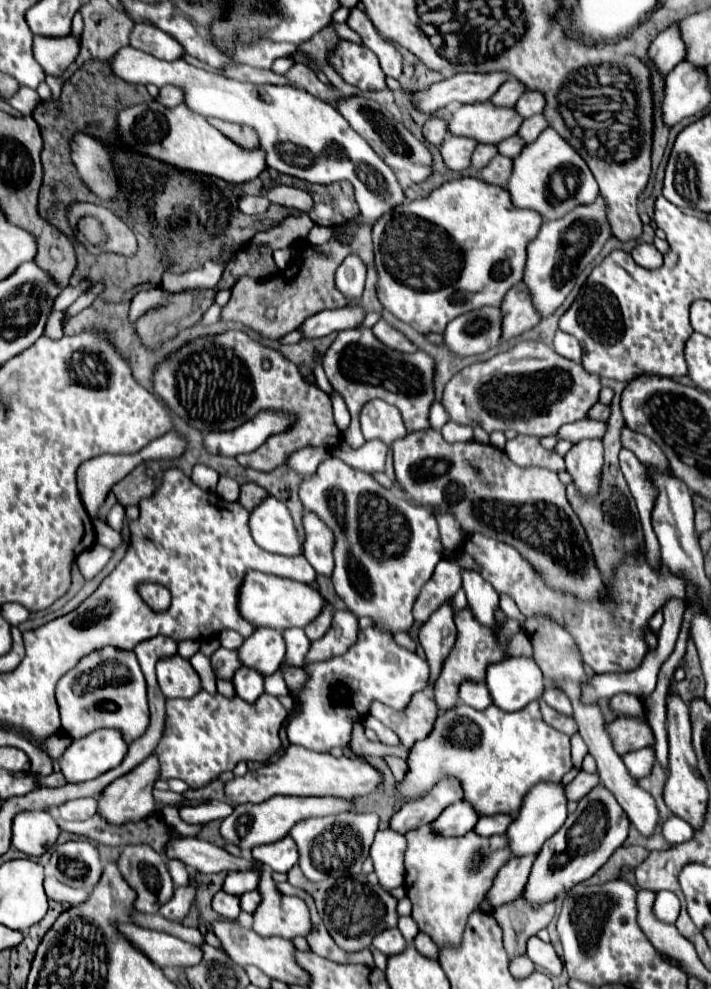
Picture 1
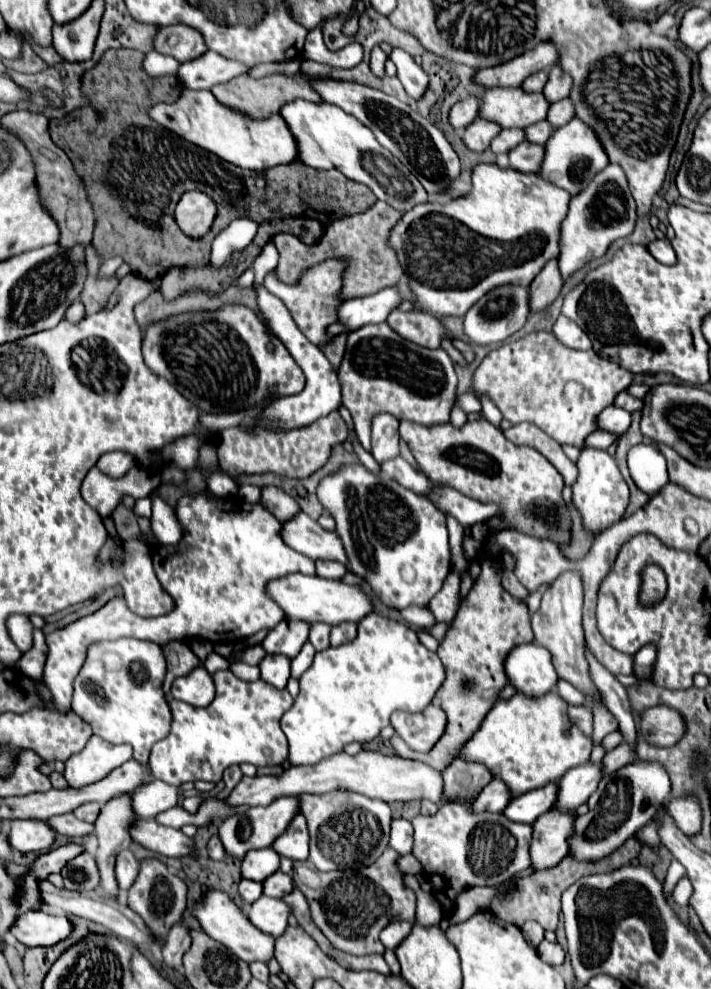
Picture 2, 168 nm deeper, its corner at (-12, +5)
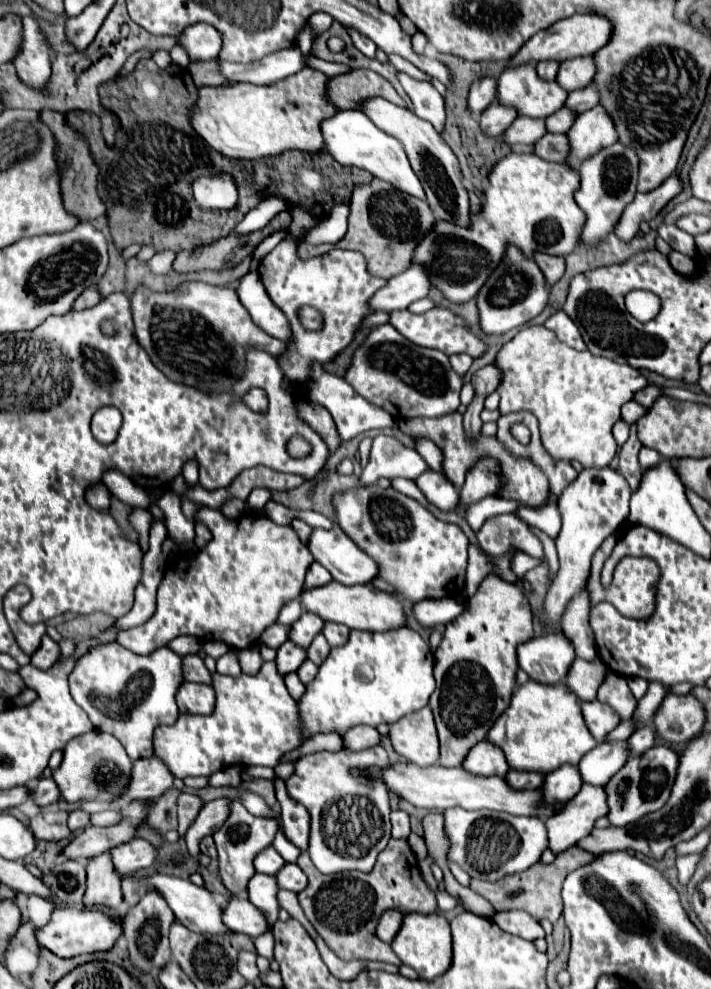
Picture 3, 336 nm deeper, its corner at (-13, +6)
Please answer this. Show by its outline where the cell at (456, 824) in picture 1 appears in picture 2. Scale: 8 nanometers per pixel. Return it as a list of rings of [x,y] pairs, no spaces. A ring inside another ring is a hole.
[[[493,779],[471,803],[471,811],[489,811],[489,813],[501,813],[503,807],[511,801],[511,795],[507,795],[507,787],[499,783],[499,779]]]

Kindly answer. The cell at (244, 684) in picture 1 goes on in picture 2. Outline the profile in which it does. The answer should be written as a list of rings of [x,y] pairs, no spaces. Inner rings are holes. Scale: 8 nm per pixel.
[[[265,655],[259,663],[261,679],[275,689],[285,689],[289,679],[289,659],[285,655]]]

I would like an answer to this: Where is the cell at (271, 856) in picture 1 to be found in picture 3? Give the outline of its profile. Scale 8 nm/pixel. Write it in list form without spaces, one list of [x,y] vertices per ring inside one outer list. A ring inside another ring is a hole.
[[[274,780],[274,784],[276,784],[276,798],[282,808],[280,810],[282,830],[292,844],[296,844],[300,850],[306,850],[309,842],[310,814],[300,802],[288,796],[286,784],[282,780]]]

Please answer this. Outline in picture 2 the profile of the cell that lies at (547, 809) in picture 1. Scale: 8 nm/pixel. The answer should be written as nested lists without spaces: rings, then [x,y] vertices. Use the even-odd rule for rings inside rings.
[[[591,763],[569,769],[557,783],[557,799],[553,803],[553,809],[559,813],[573,813],[581,803],[589,799],[599,779],[599,767]]]

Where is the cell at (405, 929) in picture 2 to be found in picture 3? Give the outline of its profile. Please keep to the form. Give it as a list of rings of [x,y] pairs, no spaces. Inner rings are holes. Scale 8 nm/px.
[[[386,910],[382,916],[380,916],[380,922],[376,926],[376,936],[382,940],[382,942],[392,942],[392,938],[396,936],[396,932],[400,930],[402,926],[402,914],[398,910]]]

